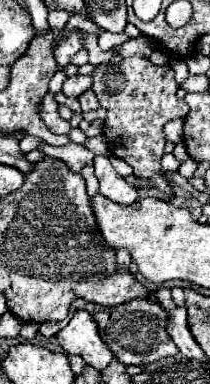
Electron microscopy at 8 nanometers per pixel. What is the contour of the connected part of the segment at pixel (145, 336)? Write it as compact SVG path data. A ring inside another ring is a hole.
M77 298L71 306L69 306L69 316L60 322L44 322L39 328L39 334L43 336L53 336L57 334L63 326L66 326L71 320L71 314L75 312L75 308L83 308L87 312L91 312L93 308L93 318L99 324L99 334L101 340L109 346L109 350L115 354L115 358L121 364L133 364L133 366L147 366L151 362L157 362L161 358L167 356L175 356L179 354L179 348L173 344L171 336L167 334L167 324L169 324L169 316L167 312L161 308L159 302L151 300L151 298L133 298L121 306L97 306L93 302L85 302L83 298Z

